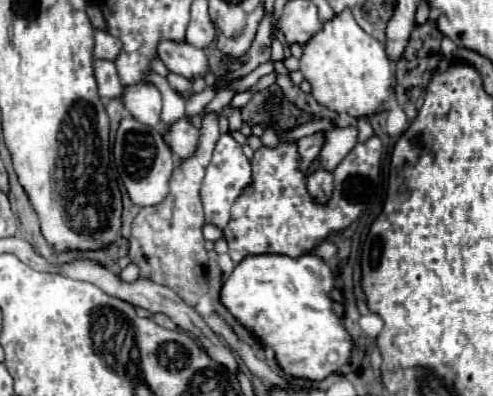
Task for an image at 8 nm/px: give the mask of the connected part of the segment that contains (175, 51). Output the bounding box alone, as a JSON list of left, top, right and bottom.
[157,40,209,78]

